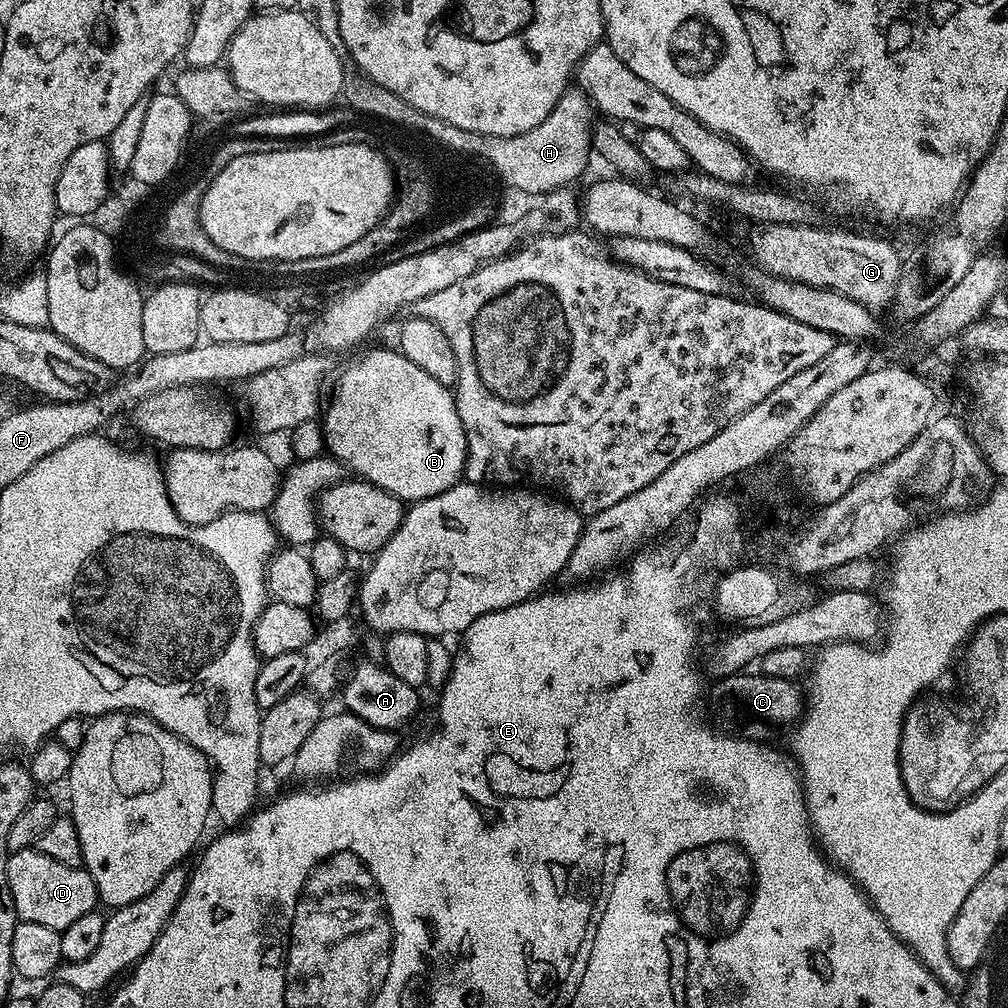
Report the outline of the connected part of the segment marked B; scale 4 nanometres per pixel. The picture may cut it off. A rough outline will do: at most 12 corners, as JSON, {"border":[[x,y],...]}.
{"border":[[372,348],[335,377],[323,443],[405,502],[461,483],[447,384]]}

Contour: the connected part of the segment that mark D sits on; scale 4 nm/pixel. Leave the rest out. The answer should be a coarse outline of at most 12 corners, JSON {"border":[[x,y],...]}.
{"border":[[35,847],[11,853],[20,919],[61,933],[97,907],[94,878]]}

